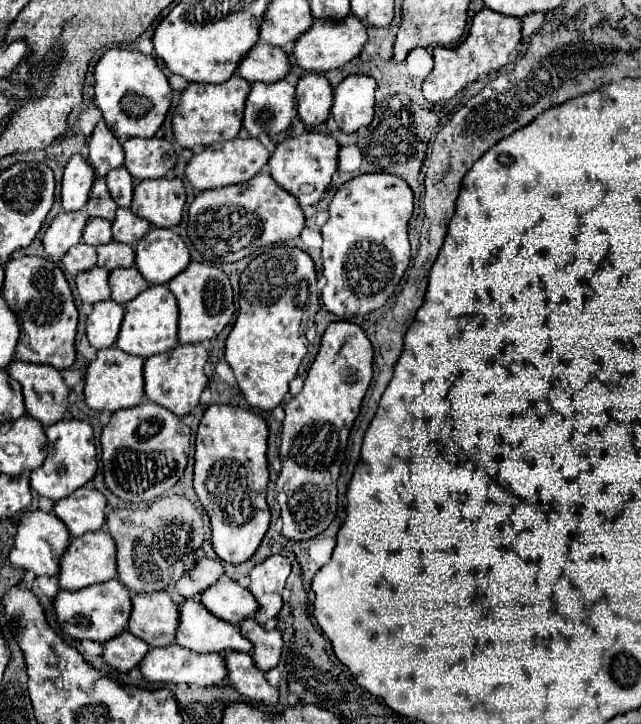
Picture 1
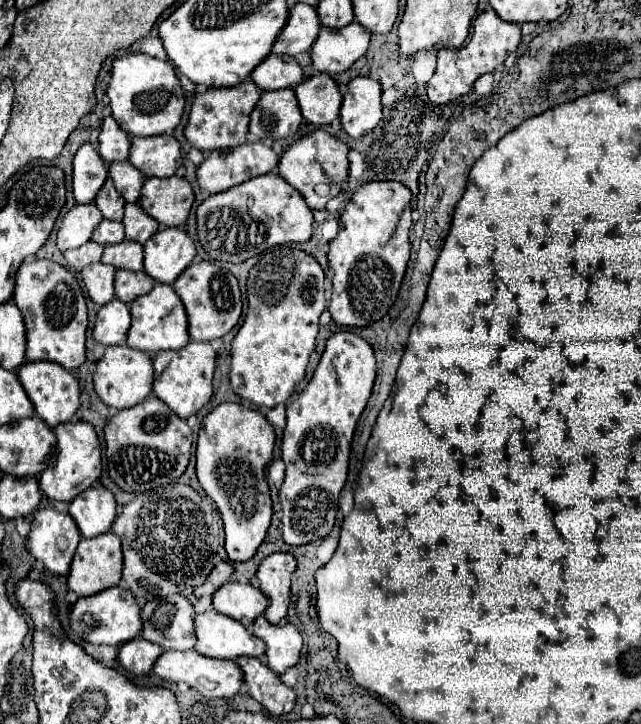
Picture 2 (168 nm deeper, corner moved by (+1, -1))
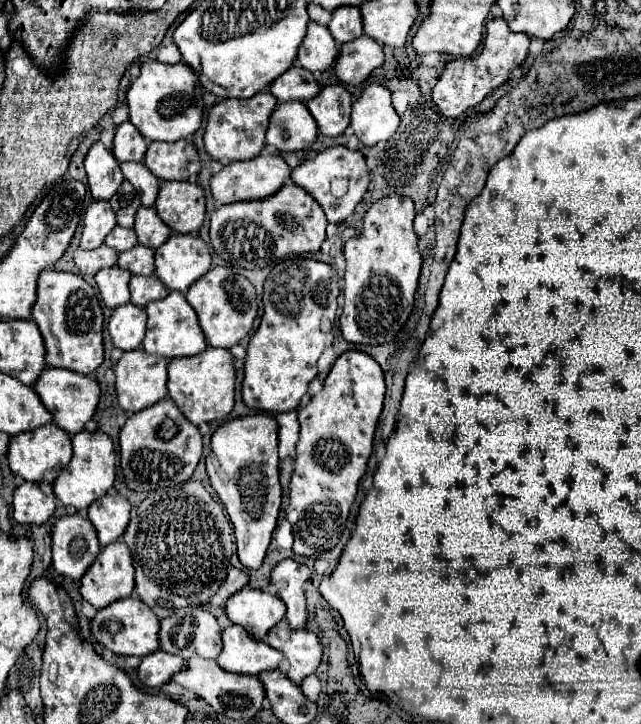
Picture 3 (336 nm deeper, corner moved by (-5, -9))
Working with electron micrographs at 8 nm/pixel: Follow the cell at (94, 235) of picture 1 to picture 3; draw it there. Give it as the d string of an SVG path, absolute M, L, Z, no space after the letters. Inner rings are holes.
M116 225L116 227L110 231L110 235L106 237L104 243L106 243L108 247L116 249L118 253L122 253L122 251L128 251L128 249L136 247L136 245L138 245L138 237L136 237L134 229L126 229L126 227Z

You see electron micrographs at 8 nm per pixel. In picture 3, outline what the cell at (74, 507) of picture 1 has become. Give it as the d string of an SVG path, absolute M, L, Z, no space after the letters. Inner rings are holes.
M108 493L90 505L88 517L98 531L100 545L106 547L122 537L130 521L130 501L118 493Z

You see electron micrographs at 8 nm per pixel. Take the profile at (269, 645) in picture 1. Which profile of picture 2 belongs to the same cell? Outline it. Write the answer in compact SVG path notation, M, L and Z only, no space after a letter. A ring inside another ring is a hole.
M260 615L248 629L266 643L266 665L276 675L282 675L288 667L296 665L302 649L302 635L294 625L270 625Z

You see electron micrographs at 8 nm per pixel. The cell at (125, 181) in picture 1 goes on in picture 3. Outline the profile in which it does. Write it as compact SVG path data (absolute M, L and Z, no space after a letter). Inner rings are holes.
M120 163L124 177L140 191L140 201L144 207L152 207L158 197L158 179L144 163Z

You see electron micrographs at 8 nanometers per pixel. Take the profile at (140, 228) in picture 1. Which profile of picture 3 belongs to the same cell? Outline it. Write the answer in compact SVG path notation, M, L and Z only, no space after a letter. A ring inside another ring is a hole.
M140 207L134 223L134 231L138 235L138 243L148 247L160 247L170 235L172 229L158 217L154 207Z

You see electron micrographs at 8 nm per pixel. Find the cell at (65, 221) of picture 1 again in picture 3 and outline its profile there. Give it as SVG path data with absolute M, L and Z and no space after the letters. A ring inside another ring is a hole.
M92 201L84 215L84 231L80 249L96 249L104 243L106 235L116 227L116 215L108 201Z

